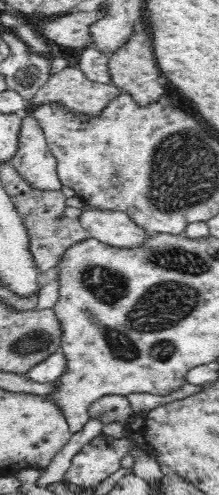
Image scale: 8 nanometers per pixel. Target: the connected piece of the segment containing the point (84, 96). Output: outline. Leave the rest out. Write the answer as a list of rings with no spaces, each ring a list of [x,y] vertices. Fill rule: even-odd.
[[[69,66],[64,68],[64,70],[60,70],[60,72],[52,73],[49,79],[38,89],[38,92],[27,101],[27,104],[29,110],[46,106],[46,104],[59,104],[67,108],[68,112],[72,114],[98,118],[102,114],[102,110],[108,106],[108,102],[112,102],[120,94],[123,94],[123,92],[114,85],[92,82],[83,75],[79,68]]]

